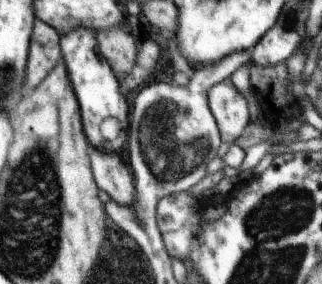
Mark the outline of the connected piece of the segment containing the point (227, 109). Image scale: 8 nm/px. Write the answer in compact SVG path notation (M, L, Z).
M226 80L208 90L211 111L219 122L221 141L234 143L249 124L249 110L244 96Z

